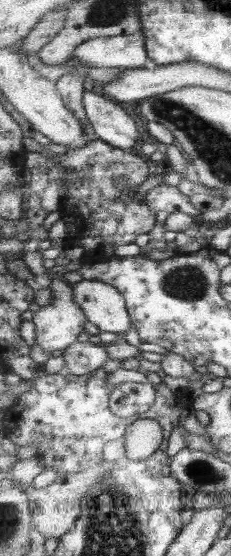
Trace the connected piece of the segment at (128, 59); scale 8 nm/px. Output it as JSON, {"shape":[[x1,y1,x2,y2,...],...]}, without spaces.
{"shape":[[142,32,132,35,100,36,82,42,75,57,99,68,143,68,150,59]]}

